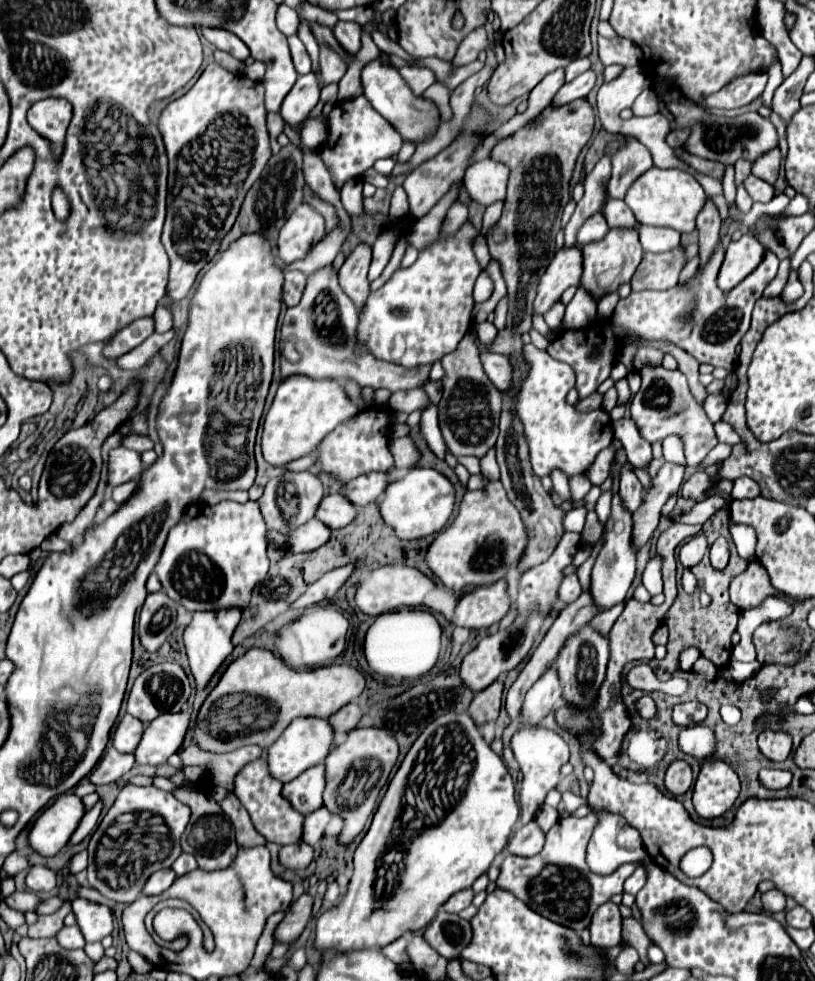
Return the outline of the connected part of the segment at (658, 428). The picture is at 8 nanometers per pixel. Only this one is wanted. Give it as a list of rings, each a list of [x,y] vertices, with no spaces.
[[[646,364],[644,368],[640,368],[640,376],[642,376],[642,386],[640,392],[630,402],[630,412],[642,436],[648,442],[656,442],[664,440],[670,434],[680,434],[684,440],[688,468],[690,472],[694,472],[694,468],[704,460],[704,456],[718,444],[712,422],[708,420],[704,408],[696,404],[696,400],[692,398],[686,376],[680,370],[668,370],[664,366]]]

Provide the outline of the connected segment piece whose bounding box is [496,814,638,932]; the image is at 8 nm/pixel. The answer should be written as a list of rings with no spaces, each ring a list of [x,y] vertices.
[[[588,814],[586,818],[560,820],[546,834],[546,844],[540,854],[532,858],[506,856],[500,866],[500,876],[496,880],[498,888],[512,892],[516,898],[532,906],[534,912],[546,916],[552,922],[570,926],[574,930],[584,930],[590,924],[596,908],[610,900],[614,894],[622,894],[624,880],[638,868],[638,864],[622,864],[612,876],[594,876],[586,862],[586,844],[596,826],[596,818]]]

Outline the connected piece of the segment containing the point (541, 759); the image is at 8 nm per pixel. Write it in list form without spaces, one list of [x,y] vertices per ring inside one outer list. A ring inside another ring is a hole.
[[[524,728],[512,736],[512,752],[520,764],[520,772],[524,774],[522,790],[520,790],[520,822],[528,824],[550,790],[554,790],[560,782],[560,768],[568,762],[568,744],[562,736],[548,728]]]

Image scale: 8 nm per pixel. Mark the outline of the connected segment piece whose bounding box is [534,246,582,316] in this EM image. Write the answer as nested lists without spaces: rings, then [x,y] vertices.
[[[562,248],[556,252],[554,260],[550,262],[548,270],[540,278],[538,294],[534,300],[534,314],[544,316],[554,302],[560,300],[562,292],[570,286],[578,286],[582,272],[582,256],[580,248]]]

